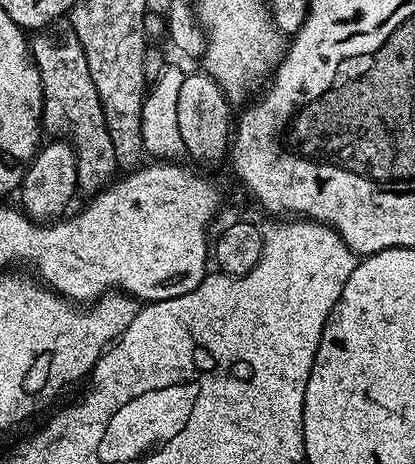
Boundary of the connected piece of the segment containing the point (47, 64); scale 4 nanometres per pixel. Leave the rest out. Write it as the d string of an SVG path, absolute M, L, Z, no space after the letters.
M66 21L51 23L49 27L35 30L33 35L29 44L42 78L42 126L47 132L55 131L58 134L55 136L68 140L76 157L79 188L83 192L97 193L110 186L120 168L112 136L108 134L108 125L104 121L100 93L96 93L96 85L92 85L92 73L88 73L84 45L80 45L80 37L76 37Z

